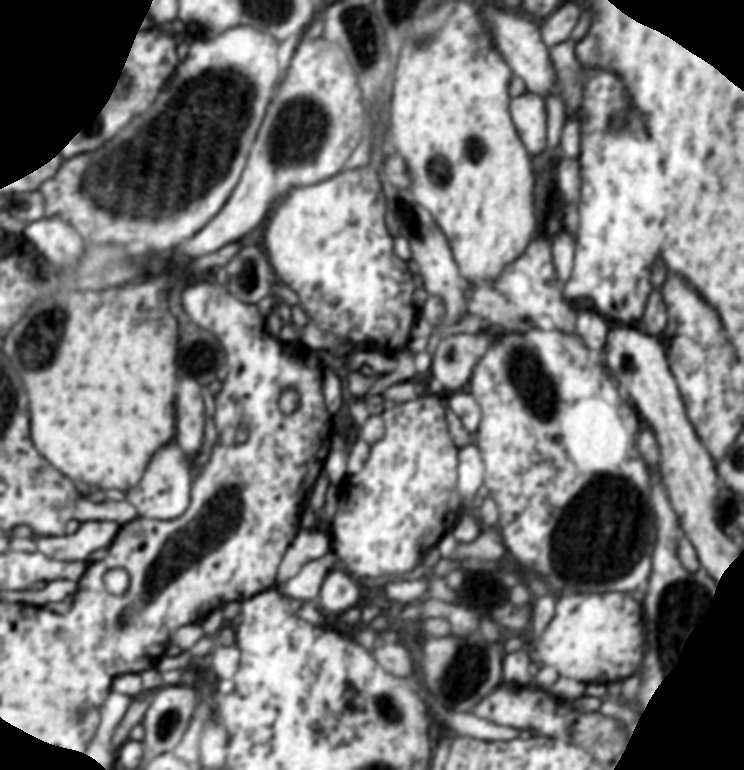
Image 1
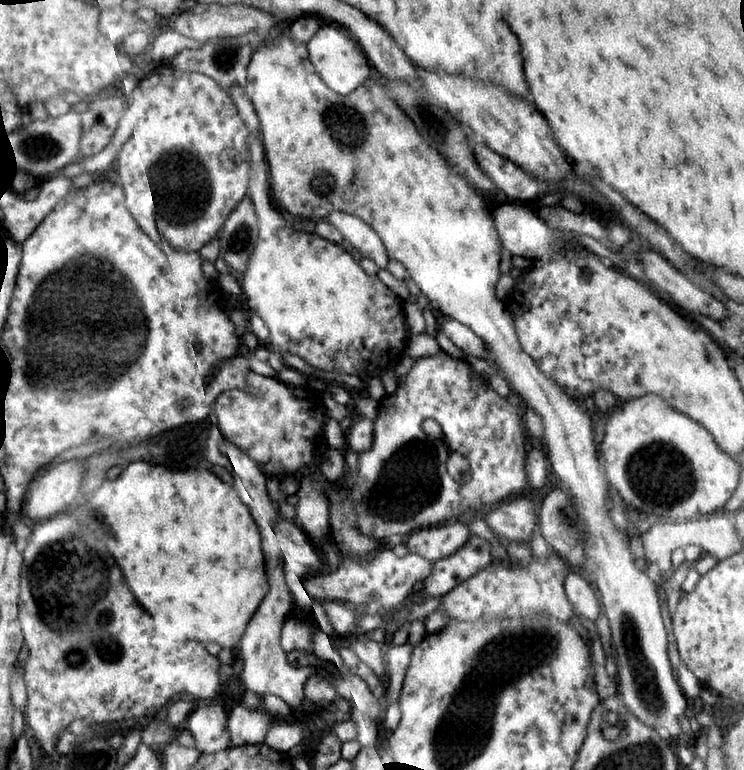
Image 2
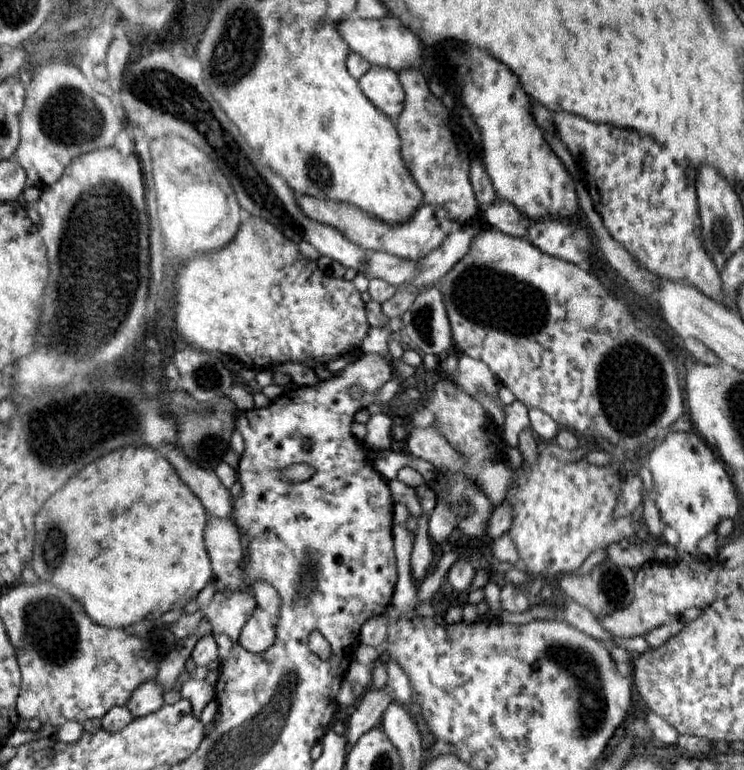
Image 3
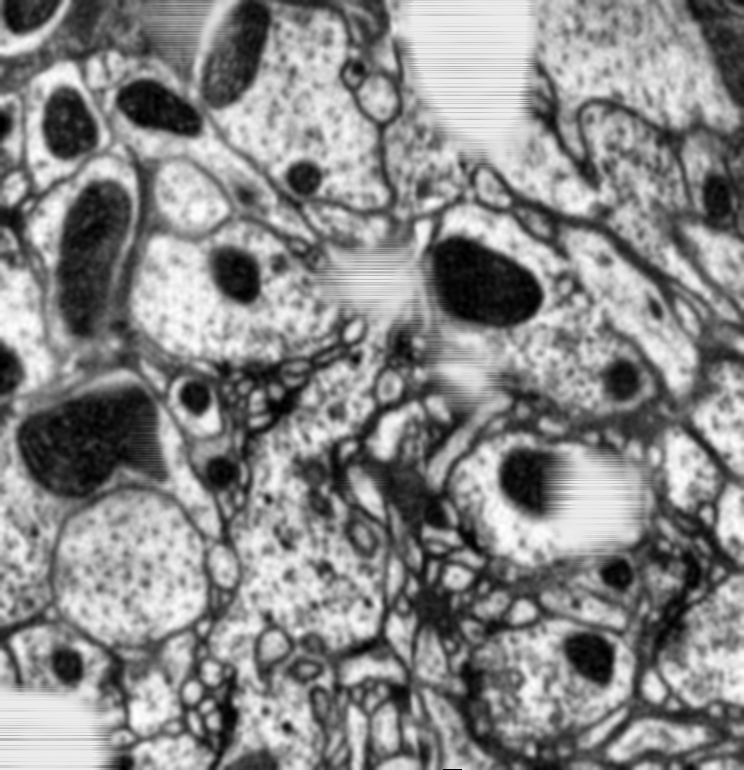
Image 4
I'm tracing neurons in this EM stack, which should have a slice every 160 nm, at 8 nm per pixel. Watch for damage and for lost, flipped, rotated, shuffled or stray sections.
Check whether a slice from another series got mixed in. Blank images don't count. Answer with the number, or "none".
none

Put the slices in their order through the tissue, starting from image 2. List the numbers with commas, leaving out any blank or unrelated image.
2, 1, 3, 4

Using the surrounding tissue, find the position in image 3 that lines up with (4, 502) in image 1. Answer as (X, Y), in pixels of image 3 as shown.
(115, 686)

